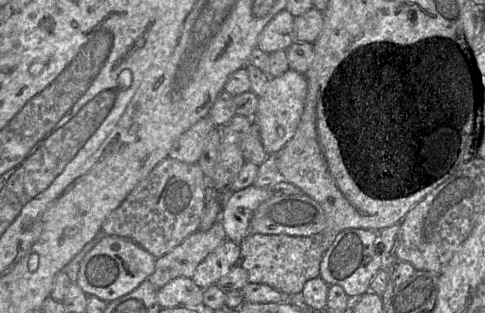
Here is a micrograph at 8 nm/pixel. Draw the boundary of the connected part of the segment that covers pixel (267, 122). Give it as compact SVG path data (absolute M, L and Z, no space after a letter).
M289 69L278 77L269 77L266 90L259 97L257 111L251 118L259 127L261 142L268 155L279 153L294 136L303 114L306 93L304 74Z

